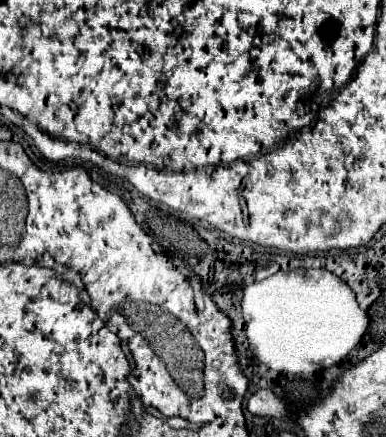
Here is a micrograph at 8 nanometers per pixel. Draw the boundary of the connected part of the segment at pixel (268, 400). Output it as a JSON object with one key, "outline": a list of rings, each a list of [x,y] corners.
{"outline":[[[259,389],[249,397],[247,409],[253,415],[267,415],[267,417],[283,417],[285,415],[285,405],[273,395],[271,389]]]}

